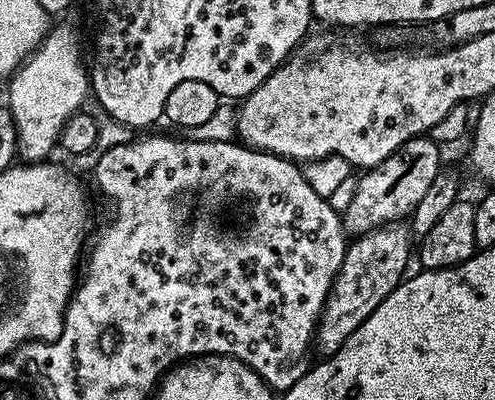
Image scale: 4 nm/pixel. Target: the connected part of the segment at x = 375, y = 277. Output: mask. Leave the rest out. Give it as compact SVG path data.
M401 221L374 227L366 235L356 236L346 246L343 265L335 277L329 296L325 298L321 317L317 320L315 351L316 354L318 351L318 356L335 354L349 340L351 333L355 333L355 329L359 329L359 325L363 325L363 321L367 321L367 317L379 309L381 302L406 278L412 251L414 254L415 236Z

